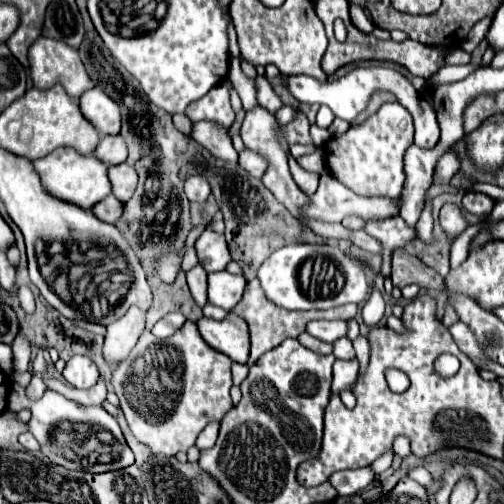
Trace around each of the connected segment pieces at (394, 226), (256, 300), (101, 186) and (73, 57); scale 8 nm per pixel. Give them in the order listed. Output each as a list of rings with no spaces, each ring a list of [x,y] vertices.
[[[392,216],[392,218],[380,218],[380,220],[366,222],[364,232],[382,244],[384,262],[382,262],[381,274],[385,277],[390,276],[394,250],[404,248],[408,242],[412,242],[414,230],[400,216]]]
[[[254,278],[246,284],[244,296],[242,300],[236,304],[236,308],[232,310],[234,314],[238,314],[240,318],[246,320],[248,328],[250,328],[250,340],[252,340],[252,352],[250,352],[250,364],[254,360],[258,360],[264,352],[276,348],[278,344],[282,344],[286,338],[298,338],[304,330],[306,324],[310,320],[348,320],[354,318],[358,308],[356,304],[348,304],[348,306],[338,306],[332,310],[308,310],[308,312],[298,312],[298,310],[284,310],[282,306],[276,306],[274,302],[268,302],[268,298],[264,298],[264,290],[260,290],[260,280]]]
[[[70,146],[66,148],[56,148],[52,154],[46,158],[38,158],[32,162],[36,166],[36,172],[42,178],[44,188],[54,194],[56,198],[80,204],[82,208],[94,208],[100,200],[104,200],[108,194],[112,194],[112,186],[108,180],[108,164],[96,160],[94,156],[84,156],[78,150],[72,150]]]
[[[42,36],[32,44],[28,58],[36,88],[48,90],[54,84],[62,84],[66,92],[76,100],[80,98],[80,94],[94,88],[94,82],[80,62],[78,50],[68,46],[66,42]]]

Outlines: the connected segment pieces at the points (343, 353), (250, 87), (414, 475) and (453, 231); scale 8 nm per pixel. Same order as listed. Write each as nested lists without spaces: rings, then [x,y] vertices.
[[[347,336],[333,343],[333,354],[337,359],[351,360],[356,357],[352,342]]]
[[[240,58],[230,60],[230,82],[240,94],[240,100],[244,104],[244,110],[252,110],[252,106],[258,106],[256,98],[256,80],[248,78],[240,68]]]
[[[416,467],[408,472],[408,477],[422,484],[423,486],[431,486],[435,480],[432,475],[424,467]]]
[[[441,209],[439,221],[442,229],[452,239],[459,236],[467,228],[467,221],[460,209]]]

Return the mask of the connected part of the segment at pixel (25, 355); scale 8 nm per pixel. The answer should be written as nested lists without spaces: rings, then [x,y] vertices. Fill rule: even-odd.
[[[18,334],[18,338],[12,342],[12,350],[14,350],[14,374],[24,374],[30,364],[28,340],[22,334]]]

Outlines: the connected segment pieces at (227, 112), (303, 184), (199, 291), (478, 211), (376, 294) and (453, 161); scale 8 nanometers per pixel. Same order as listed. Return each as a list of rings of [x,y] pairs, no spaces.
[[[222,82],[220,86],[212,88],[204,98],[192,102],[192,106],[188,106],[186,110],[186,116],[192,122],[212,120],[230,128],[234,122],[234,110],[230,106],[230,84]]]
[[[290,158],[290,172],[292,172],[294,180],[298,182],[298,186],[300,186],[300,190],[302,190],[304,194],[310,196],[310,194],[318,188],[320,174],[310,174],[310,172],[306,172],[306,170],[300,170],[300,166],[296,166],[296,160],[294,160],[294,158]]]
[[[196,264],[194,270],[188,270],[188,286],[190,286],[190,292],[192,292],[194,300],[198,302],[198,306],[204,306],[208,302],[208,298],[206,298],[206,272],[202,270],[200,264]]]
[[[466,192],[466,196],[462,198],[462,206],[464,210],[468,210],[470,214],[484,218],[492,212],[492,198],[486,194],[476,194],[476,192]]]
[[[373,286],[371,296],[362,308],[362,318],[369,326],[375,326],[384,317],[385,302],[379,290]]]
[[[450,150],[440,158],[438,166],[436,166],[436,172],[434,172],[434,182],[440,180],[440,182],[448,182],[456,172],[460,170],[460,162],[456,158],[456,154],[452,154]]]

